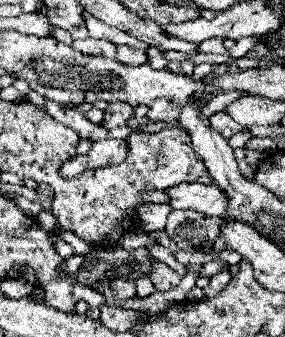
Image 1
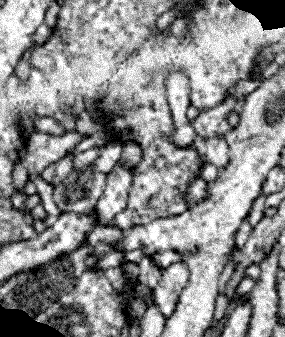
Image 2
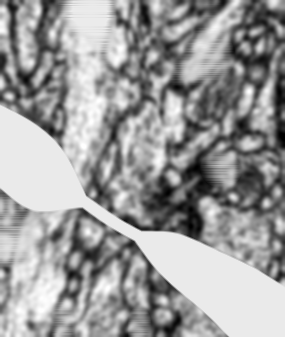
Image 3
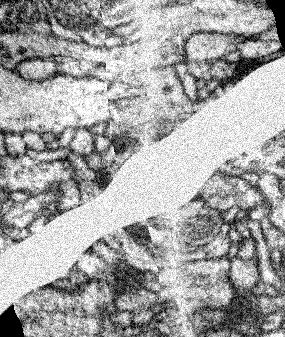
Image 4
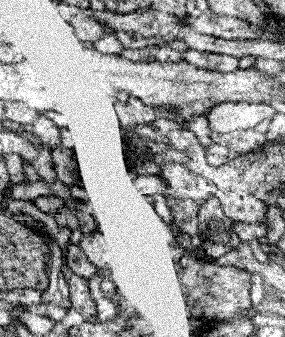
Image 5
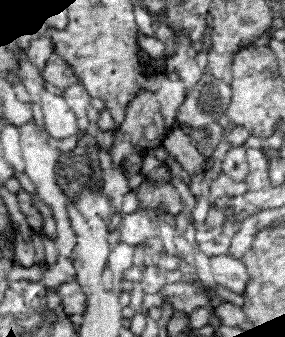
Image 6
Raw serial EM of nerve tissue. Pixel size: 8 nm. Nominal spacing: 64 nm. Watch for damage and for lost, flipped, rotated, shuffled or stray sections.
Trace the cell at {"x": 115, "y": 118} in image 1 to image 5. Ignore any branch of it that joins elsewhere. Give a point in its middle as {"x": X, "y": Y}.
{"x": 47, "y": 134}

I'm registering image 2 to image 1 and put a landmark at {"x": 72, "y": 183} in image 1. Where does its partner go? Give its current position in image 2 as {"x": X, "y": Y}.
{"x": 163, "y": 92}

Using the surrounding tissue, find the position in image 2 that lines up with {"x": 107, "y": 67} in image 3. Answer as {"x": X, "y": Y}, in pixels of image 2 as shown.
{"x": 186, "y": 260}

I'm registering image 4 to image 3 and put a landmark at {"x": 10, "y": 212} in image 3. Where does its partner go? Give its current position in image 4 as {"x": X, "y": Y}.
{"x": 117, "y": 31}

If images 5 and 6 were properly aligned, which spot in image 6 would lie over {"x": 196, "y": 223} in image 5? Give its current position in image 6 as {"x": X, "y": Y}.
{"x": 208, "y": 120}

